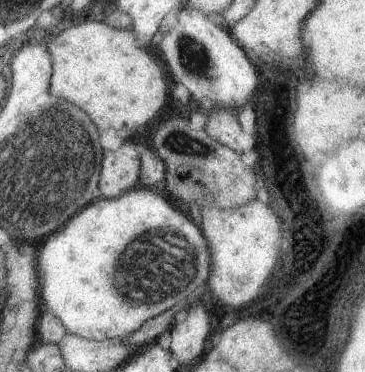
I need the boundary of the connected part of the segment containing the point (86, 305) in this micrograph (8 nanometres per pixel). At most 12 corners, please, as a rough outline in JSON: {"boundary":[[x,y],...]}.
{"boundary":[[139,186],[37,249],[40,311],[123,340],[209,289],[201,227]]}

